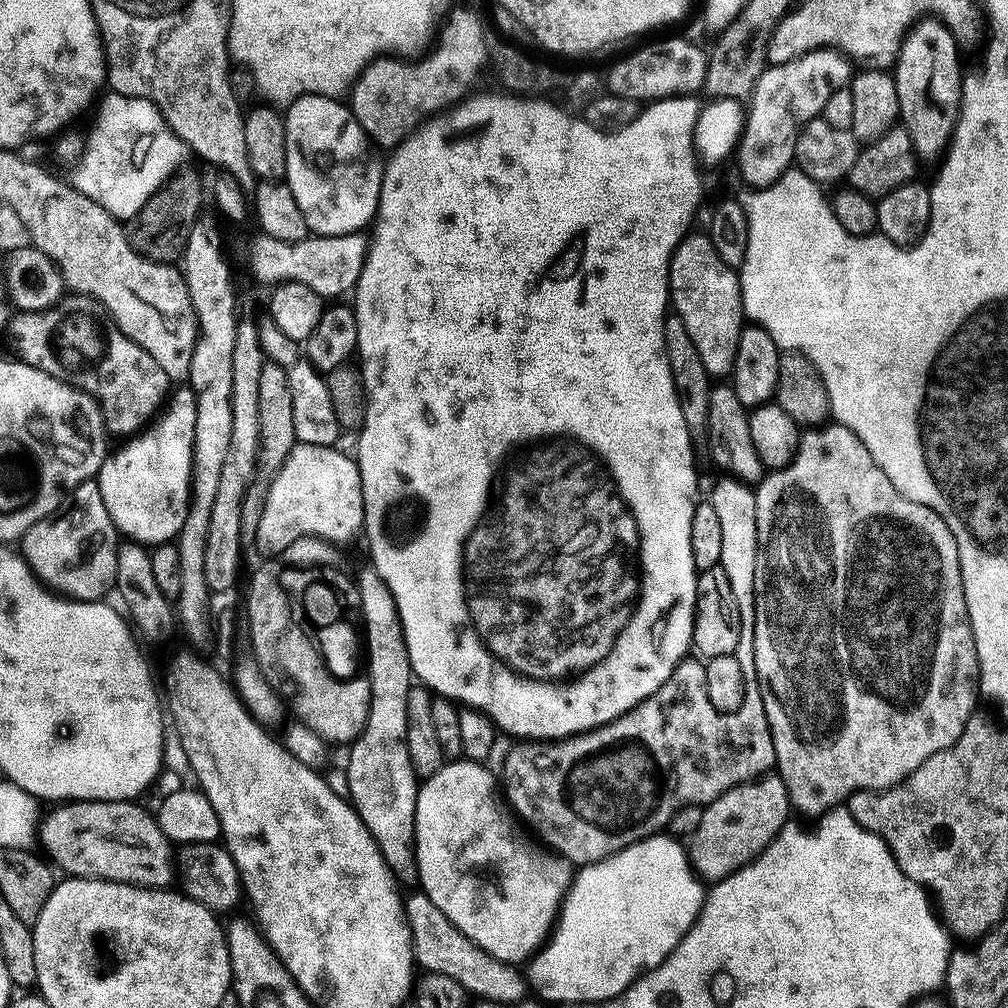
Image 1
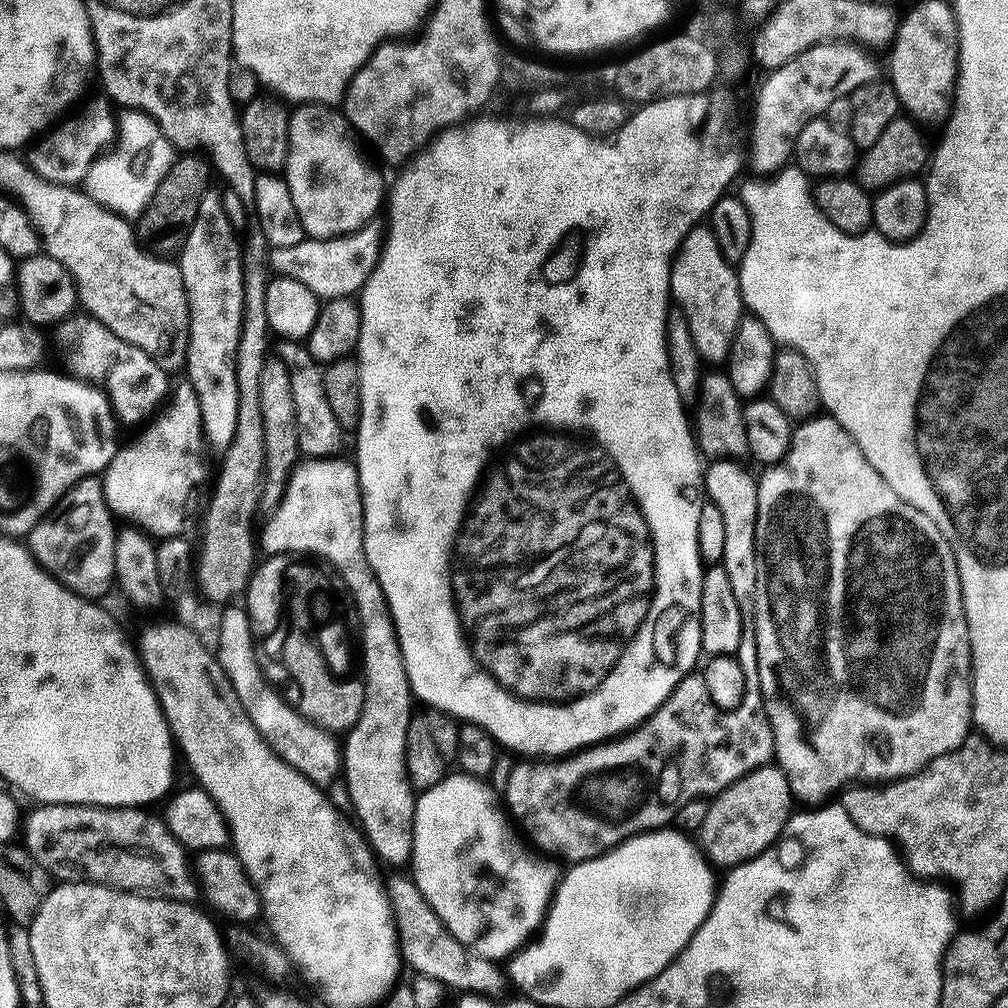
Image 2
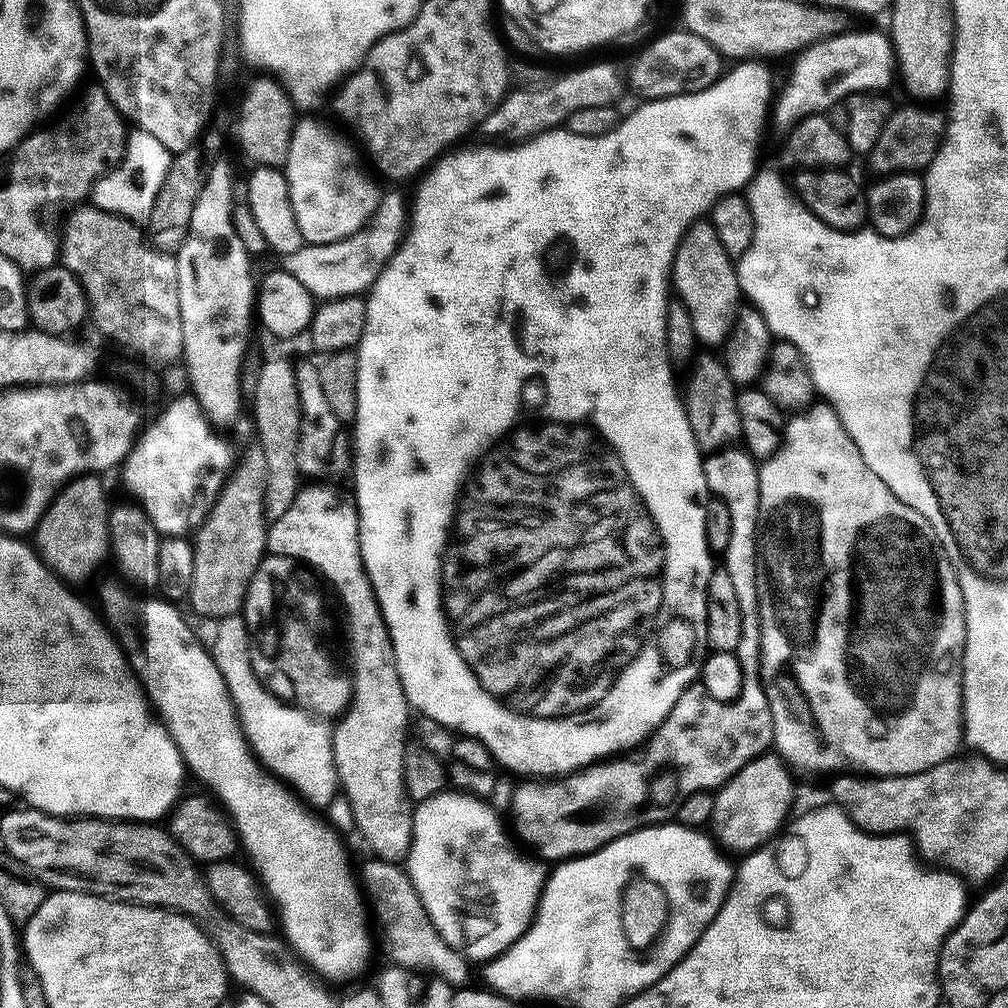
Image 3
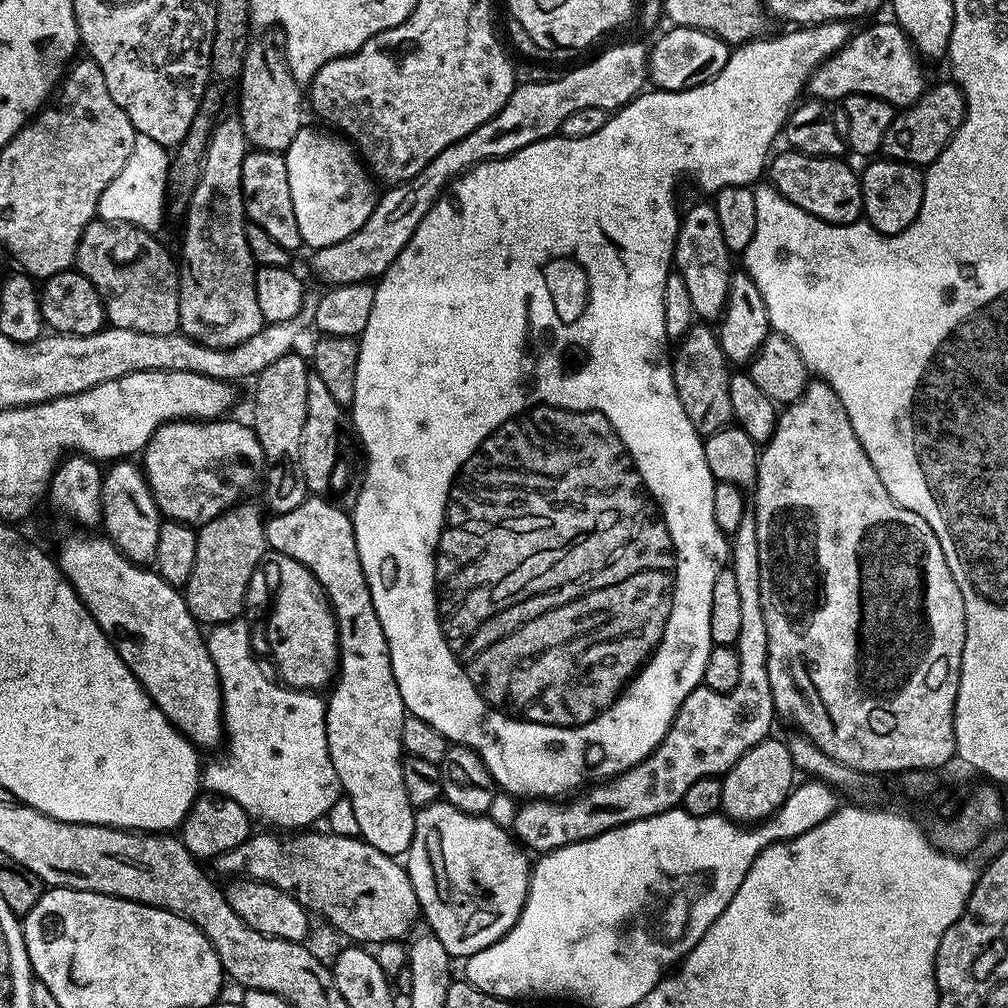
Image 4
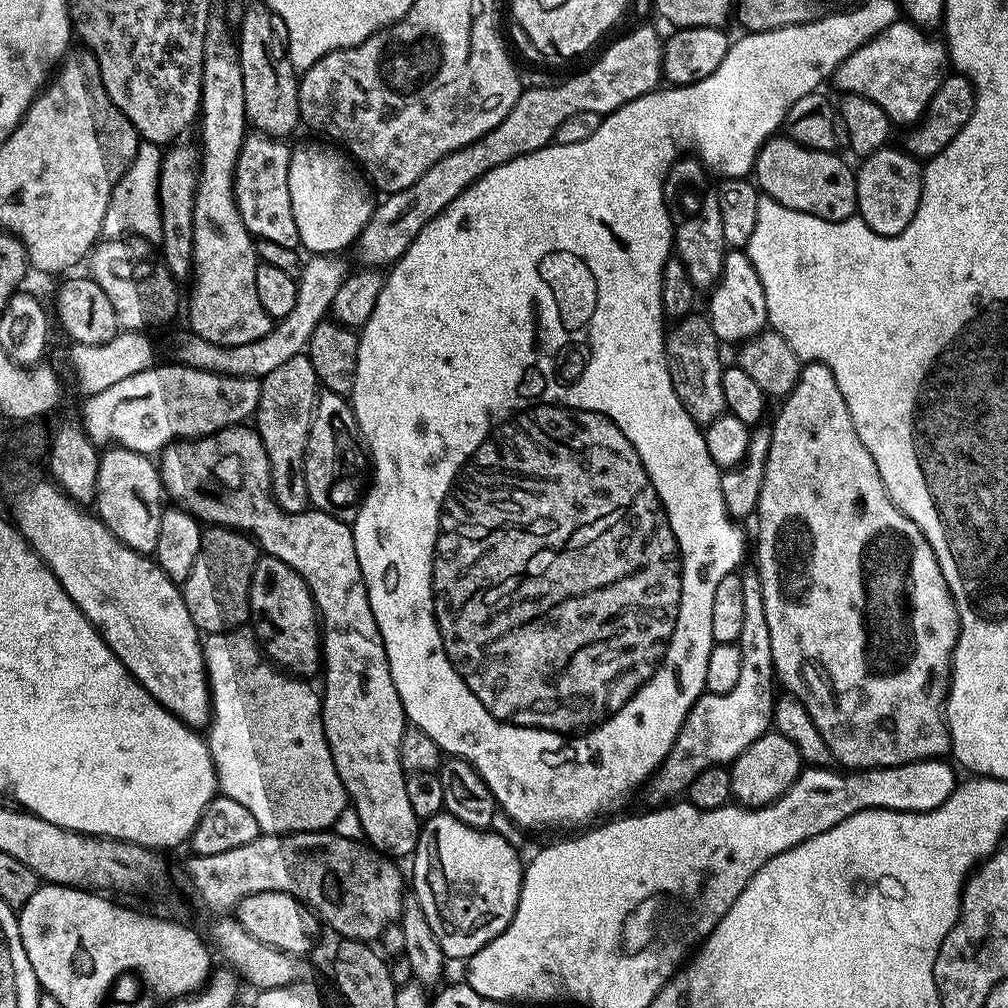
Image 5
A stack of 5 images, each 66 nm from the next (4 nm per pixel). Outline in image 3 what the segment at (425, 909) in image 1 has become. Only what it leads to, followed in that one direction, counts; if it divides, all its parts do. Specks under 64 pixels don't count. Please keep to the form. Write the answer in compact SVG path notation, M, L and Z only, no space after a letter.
M371 858L364 864L364 888L372 899L372 908L376 911L376 924L380 927L380 940L384 943L384 952L391 963L402 968L432 968L441 979L453 986L469 983L469 961L449 946L440 937L434 922L426 914L407 871L399 863Z

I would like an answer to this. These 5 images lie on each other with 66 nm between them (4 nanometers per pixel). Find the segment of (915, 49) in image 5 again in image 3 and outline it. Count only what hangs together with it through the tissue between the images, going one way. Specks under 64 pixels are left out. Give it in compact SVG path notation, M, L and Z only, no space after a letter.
M847 30L841 31L839 34L835 36L828 37L827 40L817 41L815 44L812 44L811 47L803 49L795 57L796 65L792 68L792 74L788 78L788 82L784 86L784 90L779 91L778 97L774 102L774 120L777 120L778 123L784 127L784 130L791 129L792 125L796 124L798 121L804 119L806 116L814 116L817 114L827 113L829 110L827 108L832 108L836 103L847 101L848 97L853 96L855 92L878 92L883 93L884 88L888 88L892 84L892 76L894 80L894 73L897 71L898 65L896 62L896 54L892 47L892 41L890 39L889 33L887 31L884 32L847 32Z

